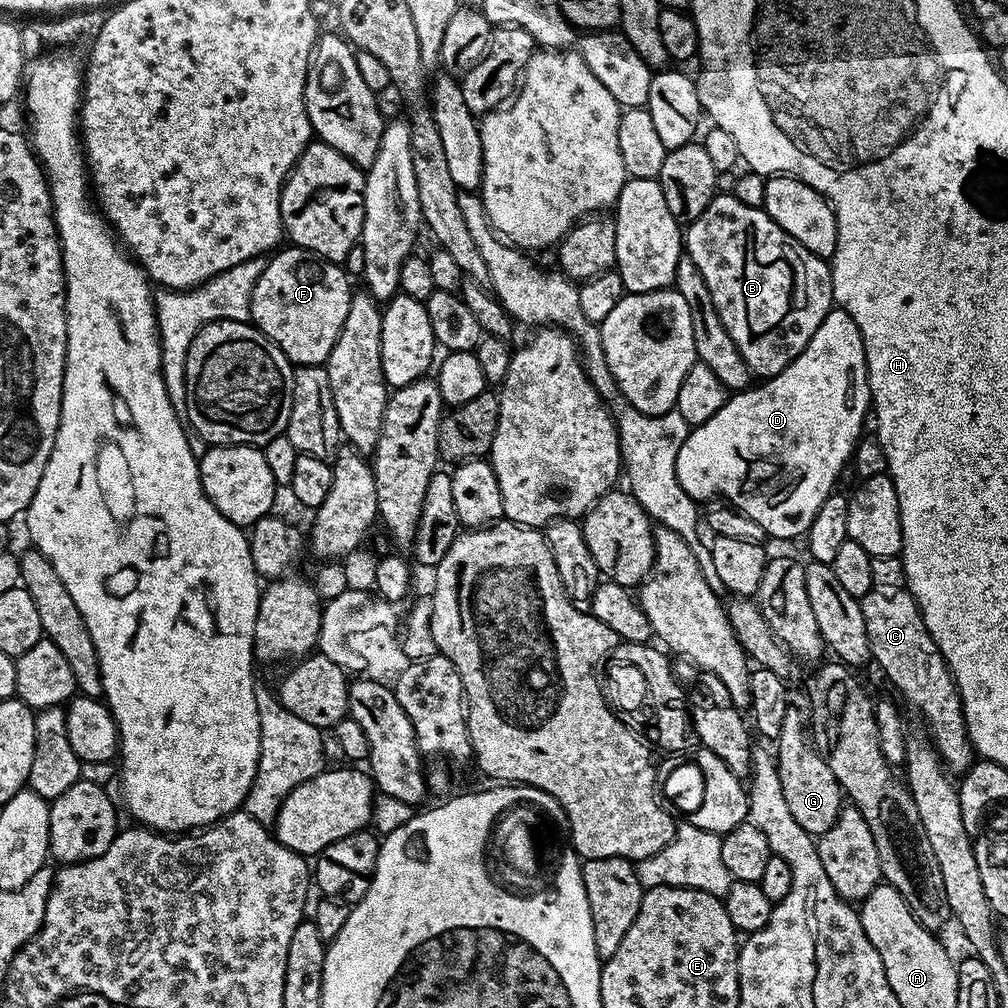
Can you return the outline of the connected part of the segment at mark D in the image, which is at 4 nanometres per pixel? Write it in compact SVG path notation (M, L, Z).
M833 307L832 311L826 314L826 318L822 318L822 326L814 330L814 338L810 338L808 345L777 376L769 376L757 384L760 384L757 388L749 386L729 395L728 401L724 403L722 410L718 410L718 414L714 414L714 418L697 424L691 429L682 444L682 450L678 450L678 462L676 463L678 482L693 500L703 502L703 500L712 500L715 496L725 496L728 499L725 501L731 507L737 512L744 512L750 518L754 518L754 522L758 522L758 526L762 526L762 530L769 537L773 536L776 540L792 540L795 536L803 537L807 533L808 528L814 522L814 514L822 510L822 502L826 502L826 498L833 495L835 488L832 487L835 486L844 463L847 465L853 459L853 452L865 431L863 430L864 419L867 416L869 419L870 416L872 391L868 385L868 363L864 353L862 334L858 326L854 326L854 318L850 318L850 314L846 314L844 309Z

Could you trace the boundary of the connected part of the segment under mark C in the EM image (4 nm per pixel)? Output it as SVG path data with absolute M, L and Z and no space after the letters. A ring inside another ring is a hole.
M873 588L859 601L866 619L872 660L878 662L903 698L924 718L925 729L949 773L967 772L974 763L974 753L965 726L960 692L941 651L930 638L916 600L906 590L889 592Z

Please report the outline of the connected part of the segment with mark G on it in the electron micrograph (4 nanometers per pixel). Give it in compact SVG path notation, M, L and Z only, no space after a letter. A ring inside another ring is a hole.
M792 706L789 707L786 718L782 718L782 734L778 734L774 741L774 759L790 815L794 817L794 822L798 822L798 826L802 826L802 830L806 830L813 838L818 838L838 822L846 797L838 778L834 778L834 770L830 770L823 755L810 739L802 712L801 716L796 706Z

